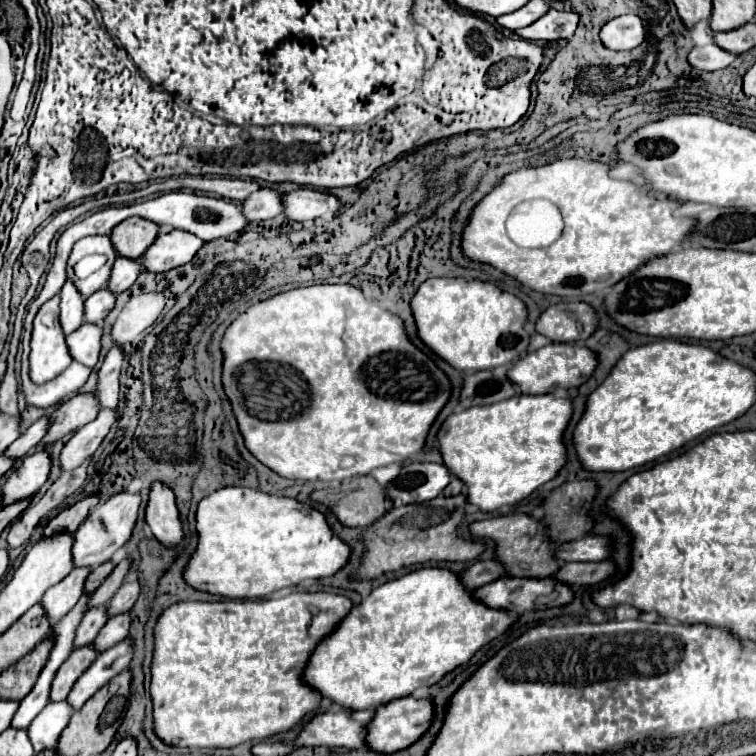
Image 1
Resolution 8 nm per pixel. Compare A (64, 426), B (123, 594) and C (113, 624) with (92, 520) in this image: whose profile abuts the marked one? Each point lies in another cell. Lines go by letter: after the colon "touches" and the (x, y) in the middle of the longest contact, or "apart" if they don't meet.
A: apart
B: apart
C: apart

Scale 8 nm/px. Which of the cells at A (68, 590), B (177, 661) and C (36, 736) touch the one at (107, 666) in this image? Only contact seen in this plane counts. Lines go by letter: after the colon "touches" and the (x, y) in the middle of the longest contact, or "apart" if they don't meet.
A: apart
B: apart
C: touches (70, 704)

